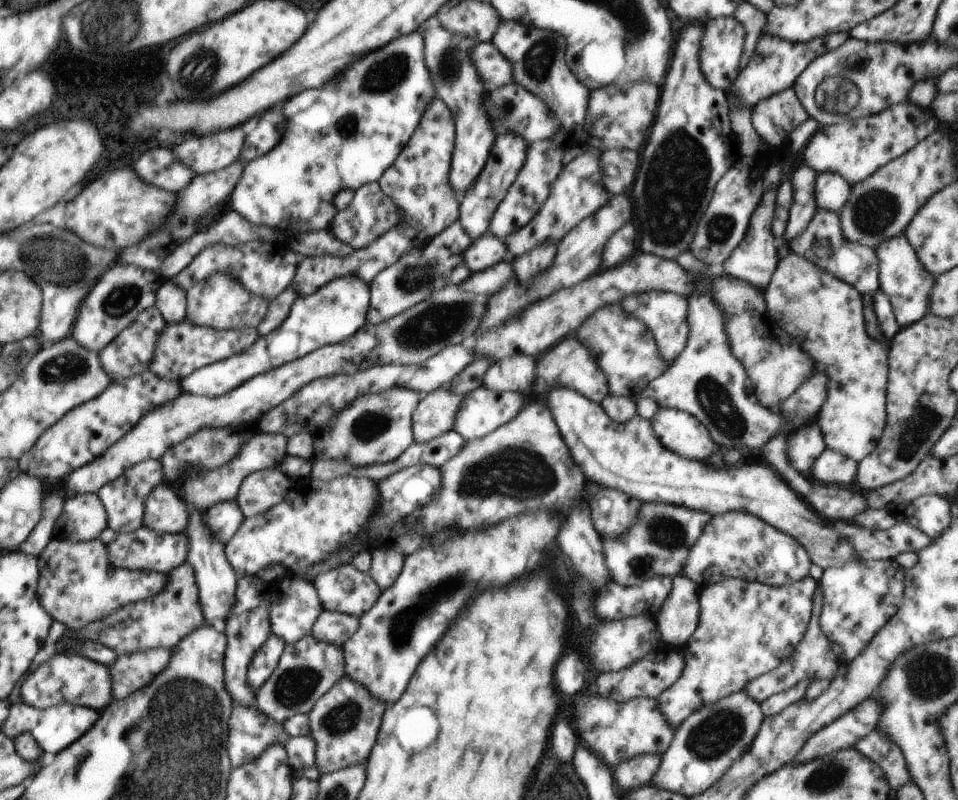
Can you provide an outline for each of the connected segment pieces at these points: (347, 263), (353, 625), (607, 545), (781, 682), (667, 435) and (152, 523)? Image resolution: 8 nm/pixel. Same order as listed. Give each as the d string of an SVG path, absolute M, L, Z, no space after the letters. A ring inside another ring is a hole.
M432 99L427 104L408 144L377 180L383 193L399 208L400 222L370 246L355 249L350 256L303 257L290 284L300 297L314 294L330 281L349 275L362 276L363 280L370 284L384 269L398 262L403 254L421 248L432 237L459 220L460 199L449 183L455 138L455 122L450 109L443 100Z
M323 610L314 623L312 635L321 641L342 647L358 629L358 617L338 611Z
M644 503L639 520L630 529L626 529L616 542L612 540L604 540L604 558L606 558L606 566L610 568L612 578L622 584L622 586L633 587L639 585L645 580L654 577L675 577L678 573L683 572L691 546L698 540L704 525L710 521L710 516L706 518L706 513L698 512L697 510L684 508L684 506L671 505L666 503Z
M818 586L813 598L814 612L812 612L811 620L804 633L804 638L802 638L800 644L794 649L794 652L787 659L784 659L780 663L780 666L768 671L766 674L760 675L747 684L745 691L758 704L763 703L772 695L791 689L804 679L816 680L820 678L832 680L836 676L838 667L842 664L843 660L840 658L839 653L833 649L827 636L820 628L819 616L821 613L822 595Z
M659 408L650 422L664 448L682 458L704 460L720 448L704 424L688 411Z
M160 483L145 500L143 526L157 533L184 533L190 510L176 491Z

